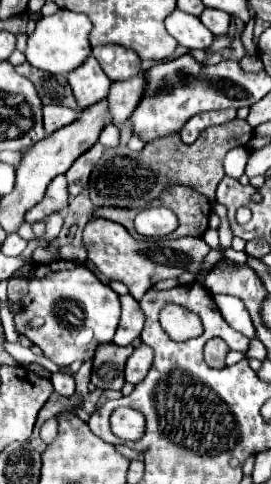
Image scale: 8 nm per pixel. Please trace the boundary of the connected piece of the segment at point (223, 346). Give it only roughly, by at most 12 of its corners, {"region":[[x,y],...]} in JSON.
{"region":[[223,339],[205,345],[205,361],[223,369],[229,347]]}

